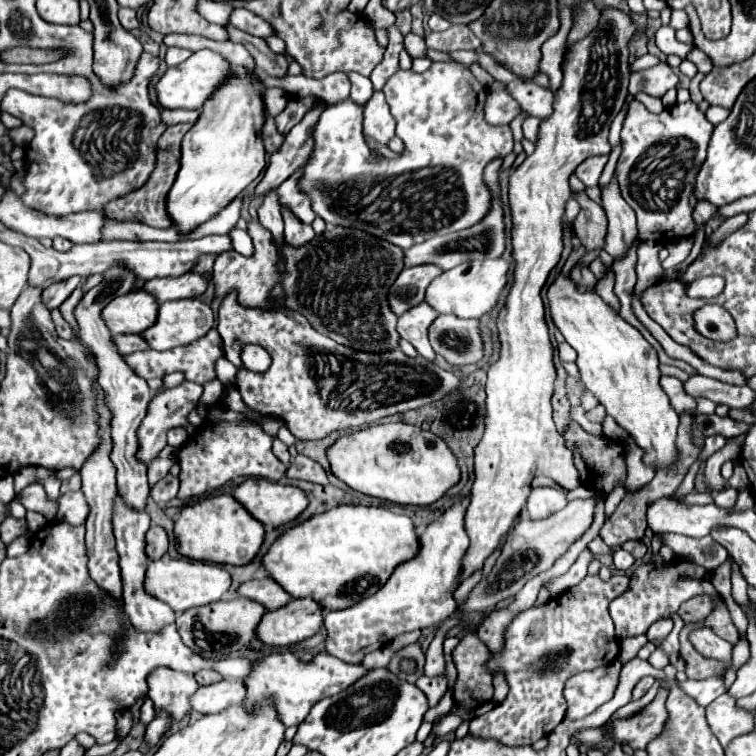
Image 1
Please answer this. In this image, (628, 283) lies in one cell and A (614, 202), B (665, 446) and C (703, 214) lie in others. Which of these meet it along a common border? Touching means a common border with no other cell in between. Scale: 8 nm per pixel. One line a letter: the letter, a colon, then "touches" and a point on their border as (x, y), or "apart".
A: touches (627, 253)
B: touches (641, 334)
C: apart

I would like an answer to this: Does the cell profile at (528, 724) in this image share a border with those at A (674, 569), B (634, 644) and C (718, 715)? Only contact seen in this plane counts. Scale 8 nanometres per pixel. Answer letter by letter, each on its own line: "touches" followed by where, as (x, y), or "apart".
A: touches (609, 610)
B: touches (619, 650)
C: apart

